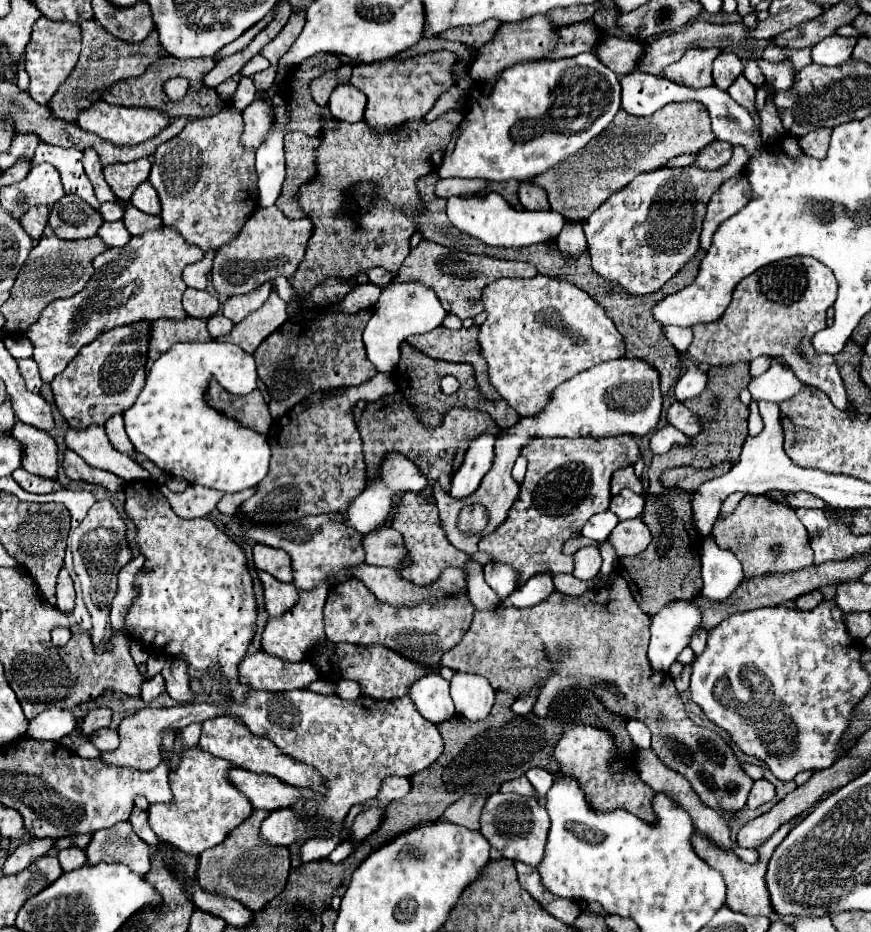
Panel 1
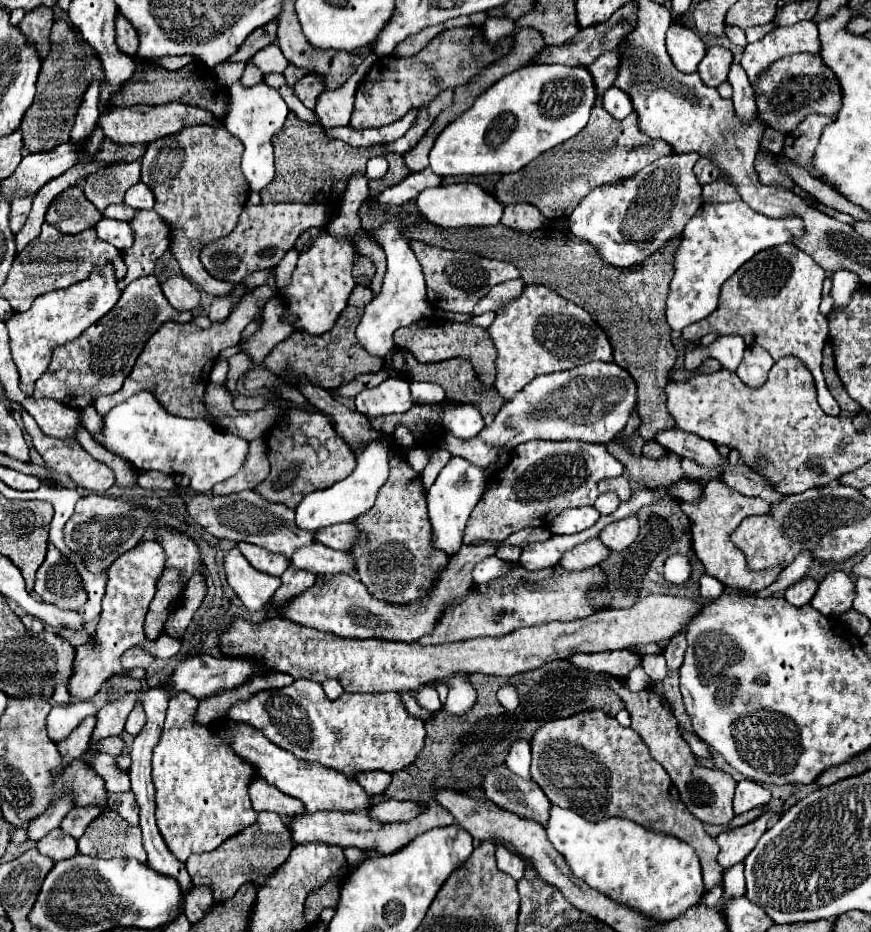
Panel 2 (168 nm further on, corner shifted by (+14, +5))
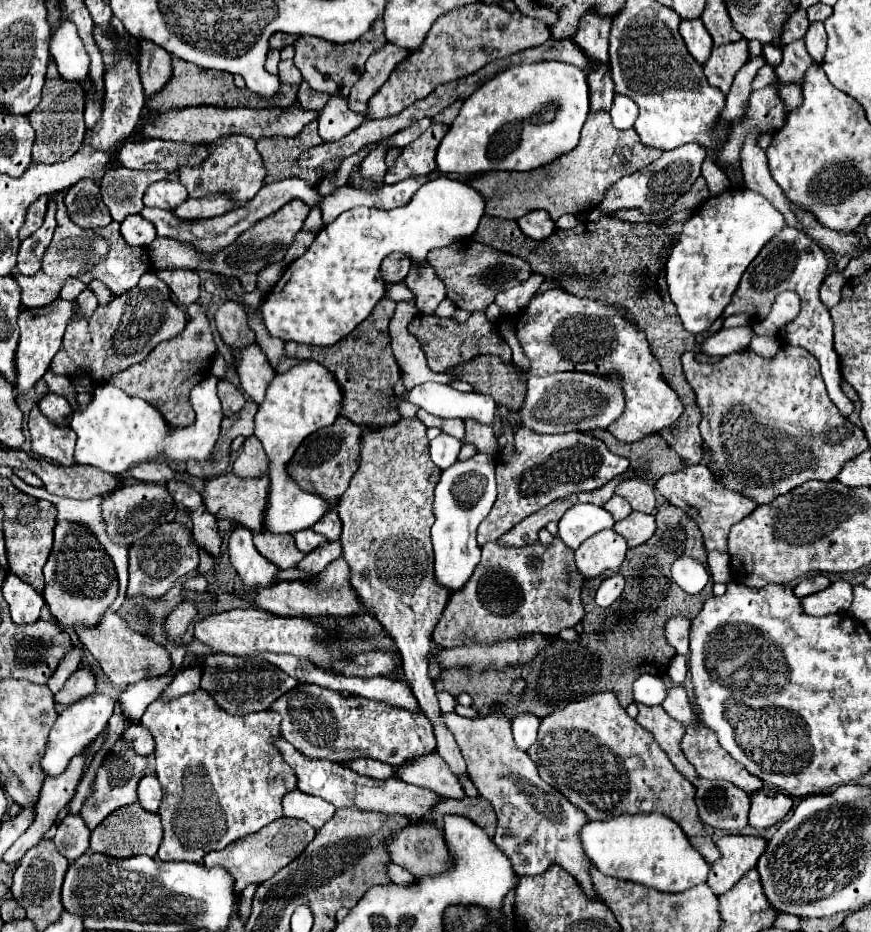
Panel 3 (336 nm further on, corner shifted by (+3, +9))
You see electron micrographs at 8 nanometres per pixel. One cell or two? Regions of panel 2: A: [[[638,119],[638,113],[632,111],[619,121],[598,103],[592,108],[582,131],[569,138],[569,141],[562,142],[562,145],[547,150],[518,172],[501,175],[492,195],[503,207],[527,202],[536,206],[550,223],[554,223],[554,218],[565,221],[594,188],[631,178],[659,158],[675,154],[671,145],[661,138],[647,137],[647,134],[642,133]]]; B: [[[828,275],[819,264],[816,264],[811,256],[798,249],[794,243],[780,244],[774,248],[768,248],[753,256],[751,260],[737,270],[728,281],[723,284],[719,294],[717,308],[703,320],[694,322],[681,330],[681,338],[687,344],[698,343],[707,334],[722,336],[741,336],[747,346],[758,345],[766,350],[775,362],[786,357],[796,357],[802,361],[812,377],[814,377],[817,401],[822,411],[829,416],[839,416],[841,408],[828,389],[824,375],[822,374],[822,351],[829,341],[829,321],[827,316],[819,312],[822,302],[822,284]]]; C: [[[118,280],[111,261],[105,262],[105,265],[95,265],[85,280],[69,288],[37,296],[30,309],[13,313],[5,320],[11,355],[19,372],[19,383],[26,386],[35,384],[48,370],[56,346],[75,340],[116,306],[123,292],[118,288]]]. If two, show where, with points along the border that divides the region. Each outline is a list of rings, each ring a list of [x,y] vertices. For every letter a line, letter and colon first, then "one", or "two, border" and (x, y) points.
A: one
B: one
C: one

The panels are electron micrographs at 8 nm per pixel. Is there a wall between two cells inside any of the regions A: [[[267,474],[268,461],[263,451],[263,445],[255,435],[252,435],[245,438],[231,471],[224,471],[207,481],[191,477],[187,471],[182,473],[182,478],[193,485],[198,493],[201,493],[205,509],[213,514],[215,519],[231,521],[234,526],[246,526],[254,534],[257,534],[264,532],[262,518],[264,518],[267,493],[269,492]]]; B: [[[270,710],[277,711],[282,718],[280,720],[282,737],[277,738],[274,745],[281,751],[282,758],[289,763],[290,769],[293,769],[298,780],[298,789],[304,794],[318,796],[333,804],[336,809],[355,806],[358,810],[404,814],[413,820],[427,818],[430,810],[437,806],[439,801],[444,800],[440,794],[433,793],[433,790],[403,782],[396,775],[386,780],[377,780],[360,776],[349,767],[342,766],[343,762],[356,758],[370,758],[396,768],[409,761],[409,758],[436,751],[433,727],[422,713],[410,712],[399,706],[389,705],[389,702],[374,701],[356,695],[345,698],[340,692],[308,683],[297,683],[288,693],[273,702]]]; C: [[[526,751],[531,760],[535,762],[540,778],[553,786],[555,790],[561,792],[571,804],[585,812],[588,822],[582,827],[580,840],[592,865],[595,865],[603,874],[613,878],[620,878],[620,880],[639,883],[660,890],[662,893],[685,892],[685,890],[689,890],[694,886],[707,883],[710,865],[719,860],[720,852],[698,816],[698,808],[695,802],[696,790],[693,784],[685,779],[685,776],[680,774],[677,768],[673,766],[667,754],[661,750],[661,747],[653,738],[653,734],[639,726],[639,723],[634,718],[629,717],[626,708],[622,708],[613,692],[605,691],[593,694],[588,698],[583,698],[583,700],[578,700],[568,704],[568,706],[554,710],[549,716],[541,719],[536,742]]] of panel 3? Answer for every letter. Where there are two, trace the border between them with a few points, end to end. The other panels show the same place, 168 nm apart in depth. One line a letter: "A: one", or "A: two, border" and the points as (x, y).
A: two, border (231, 470), (242, 476), (259, 474), (265, 477)
B: two, border (282, 737), (308, 757), (330, 759), (341, 763)
C: two, border (588, 821), (606, 819), (626, 812), (657, 811), (675, 822), (709, 865)

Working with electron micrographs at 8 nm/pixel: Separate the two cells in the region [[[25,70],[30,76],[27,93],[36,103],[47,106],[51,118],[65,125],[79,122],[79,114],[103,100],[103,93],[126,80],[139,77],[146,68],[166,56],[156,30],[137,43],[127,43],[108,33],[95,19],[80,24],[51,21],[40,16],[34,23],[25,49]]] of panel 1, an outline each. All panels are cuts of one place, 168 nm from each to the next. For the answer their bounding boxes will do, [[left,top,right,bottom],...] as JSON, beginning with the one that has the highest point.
[[25,16,81,106],[47,19,166,125]]

